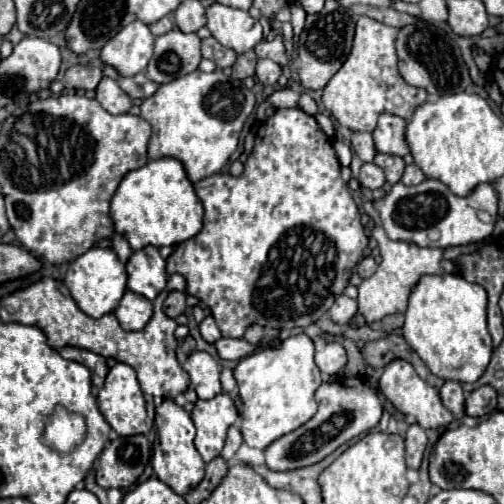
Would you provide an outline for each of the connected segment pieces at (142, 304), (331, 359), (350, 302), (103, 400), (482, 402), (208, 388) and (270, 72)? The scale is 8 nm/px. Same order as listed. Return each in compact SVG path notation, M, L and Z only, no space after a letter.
M127 290L113 314L117 316L123 330L131 330L131 332L143 330L143 326L149 322L153 314L153 304L147 298L139 294L131 294L131 290Z
M329 342L327 346L325 346L325 350L321 350L321 352L317 352L315 354L315 362L317 362L317 366L319 366L319 370L323 372L323 374L337 374L343 366L345 366L345 362L347 362L347 356L345 356L345 348L339 344L339 342Z
M345 294L335 298L335 304L329 310L329 318L337 324L349 324L355 314L357 314L357 302Z
M119 362L119 364L115 364L109 370L109 374L105 378L105 384L99 390L97 402L99 402L101 414L105 416L105 420L109 422L109 426L119 436L147 434L152 428L153 422L147 416L146 402L143 400L143 392L141 392L139 382L137 382L137 372L131 366L127 366L127 364L121 364Z
M481 386L471 392L465 402L465 412L469 416L485 416L497 410L497 392L493 386Z
M191 352L183 368L189 374L191 384L201 400L211 400L221 392L221 364L207 352Z
M259 60L257 62L257 78L263 86L273 86L281 76L281 66L273 60Z

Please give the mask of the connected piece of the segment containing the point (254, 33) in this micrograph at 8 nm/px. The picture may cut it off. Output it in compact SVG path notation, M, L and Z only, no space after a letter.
M213 2L207 8L207 28L217 42L243 54L263 40L263 30L259 20L251 18L247 10L229 8Z

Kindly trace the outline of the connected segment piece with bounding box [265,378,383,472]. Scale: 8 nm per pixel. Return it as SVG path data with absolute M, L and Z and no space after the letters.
M341 378L331 384L323 382L315 394L315 400L319 404L319 410L311 420L307 420L297 430L277 438L275 442L271 442L271 446L265 448L265 462L269 470L289 472L289 470L297 470L321 462L341 444L375 428L383 412L381 398L377 396L377 392L359 378Z

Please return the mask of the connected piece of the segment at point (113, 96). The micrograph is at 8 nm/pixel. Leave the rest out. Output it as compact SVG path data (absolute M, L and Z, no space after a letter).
M103 76L97 86L97 100L109 114L125 114L133 106L131 98L119 88L117 80Z

